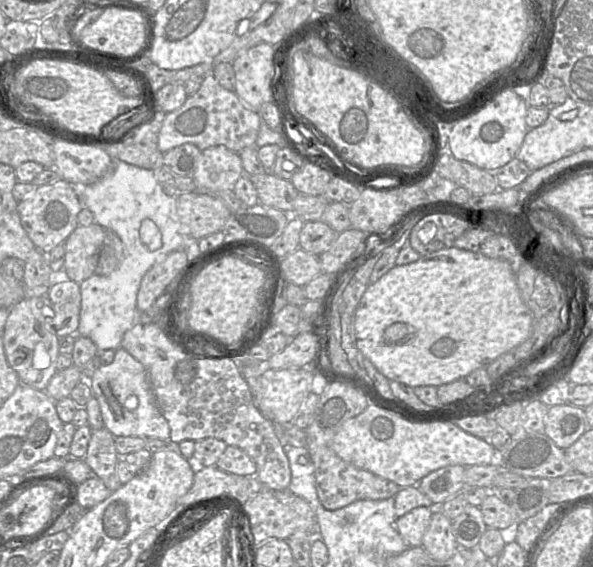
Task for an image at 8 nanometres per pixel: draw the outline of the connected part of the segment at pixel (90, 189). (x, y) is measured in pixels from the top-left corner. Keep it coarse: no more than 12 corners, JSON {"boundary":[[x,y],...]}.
{"boundary":[[113,160],[80,187],[124,259],[80,283],[77,334],[120,348],[144,275],[189,247],[153,171]]}

